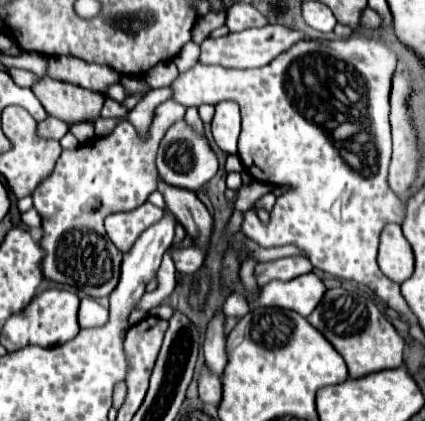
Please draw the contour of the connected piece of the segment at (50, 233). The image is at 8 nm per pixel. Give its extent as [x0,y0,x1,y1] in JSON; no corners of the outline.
[32,100,184,298]

